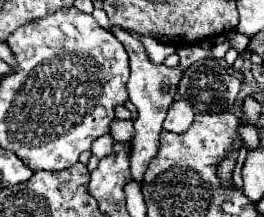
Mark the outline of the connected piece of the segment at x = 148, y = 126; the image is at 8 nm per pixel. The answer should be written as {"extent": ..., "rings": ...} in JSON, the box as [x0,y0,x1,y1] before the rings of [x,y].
{"extent":[113,28,231,184],"rings":[[[113,28],[113,34],[127,48],[129,60],[131,60],[131,78],[127,82],[127,90],[129,90],[129,100],[137,106],[137,114],[139,114],[137,120],[133,122],[135,136],[131,140],[131,176],[133,176],[133,180],[137,180],[137,184],[141,184],[141,180],[145,176],[145,168],[149,166],[149,160],[153,160],[153,156],[157,156],[157,152],[159,152],[159,138],[161,138],[161,132],[163,132],[163,120],[165,120],[167,108],[175,100],[175,92],[177,92],[183,70],[189,68],[191,64],[195,64],[197,60],[207,58],[211,54],[223,56],[225,50],[231,48],[231,44],[229,40],[226,40],[221,44],[217,44],[217,46],[213,46],[213,48],[209,48],[209,50],[203,50],[199,46],[185,46],[185,48],[181,48],[181,64],[173,70],[173,68],[167,68],[163,64],[161,66],[151,64],[143,44],[139,40],[135,40],[127,30]]]}

